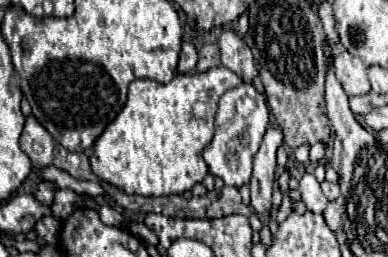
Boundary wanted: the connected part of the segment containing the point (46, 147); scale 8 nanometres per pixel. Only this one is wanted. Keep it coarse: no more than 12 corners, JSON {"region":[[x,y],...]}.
{"region":[[32,115],[20,147],[34,171],[52,163],[54,139]]}

